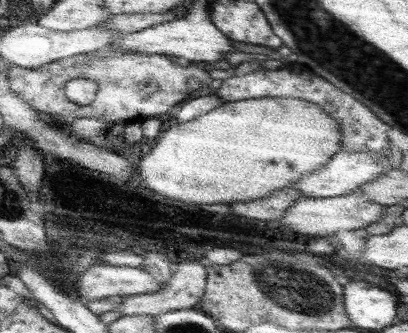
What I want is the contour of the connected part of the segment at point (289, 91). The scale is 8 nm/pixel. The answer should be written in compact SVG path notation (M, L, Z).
M286 69L277 70L254 70L242 76L234 75L226 78L221 87L217 90L218 98L225 99L225 102L238 102L249 98L295 98L308 101L321 106L341 128L342 140L341 150L348 152L366 151L387 156L389 154L390 141L386 132L391 128L377 114L357 98L350 96L347 92L340 90L331 82L324 80L316 74L302 76L302 74L292 74Z

